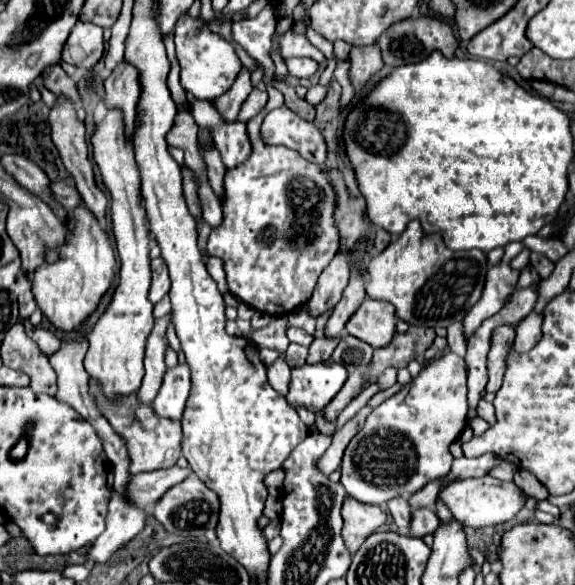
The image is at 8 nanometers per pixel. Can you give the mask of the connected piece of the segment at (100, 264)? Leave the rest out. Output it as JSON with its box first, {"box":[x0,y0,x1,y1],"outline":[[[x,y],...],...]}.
{"box":[31,208,115,332],"outline":[[[75,208],[69,216],[69,232],[73,238],[59,248],[59,260],[55,264],[45,264],[31,276],[33,280],[33,296],[43,316],[59,330],[59,332],[77,332],[85,324],[105,292],[111,288],[115,278],[115,251],[101,224],[87,212],[87,208]]]}

